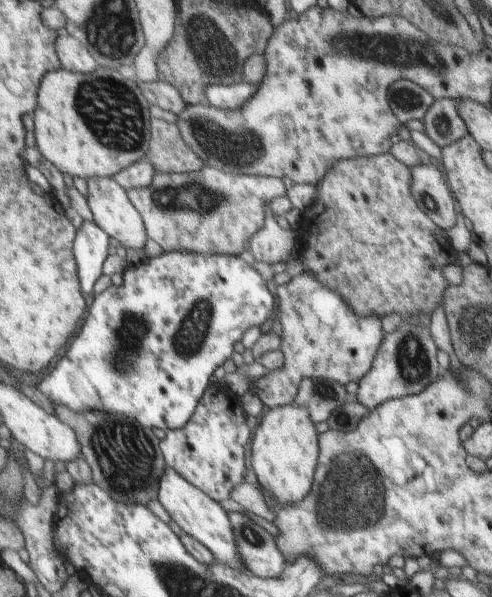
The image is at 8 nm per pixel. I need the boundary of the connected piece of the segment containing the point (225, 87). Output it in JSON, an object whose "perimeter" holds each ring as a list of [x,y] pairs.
{"perimeter":[[[212,83],[203,88],[205,104],[225,111],[239,109],[242,103],[253,95],[256,85],[248,83]]]}

